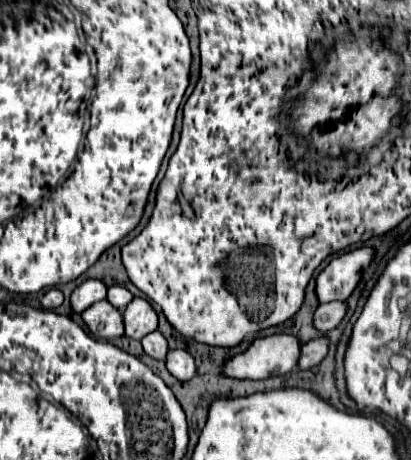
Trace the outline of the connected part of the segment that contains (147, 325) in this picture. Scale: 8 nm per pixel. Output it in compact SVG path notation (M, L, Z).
M134 297L124 311L124 329L130 339L144 339L144 335L158 329L158 315L154 307L140 297Z

